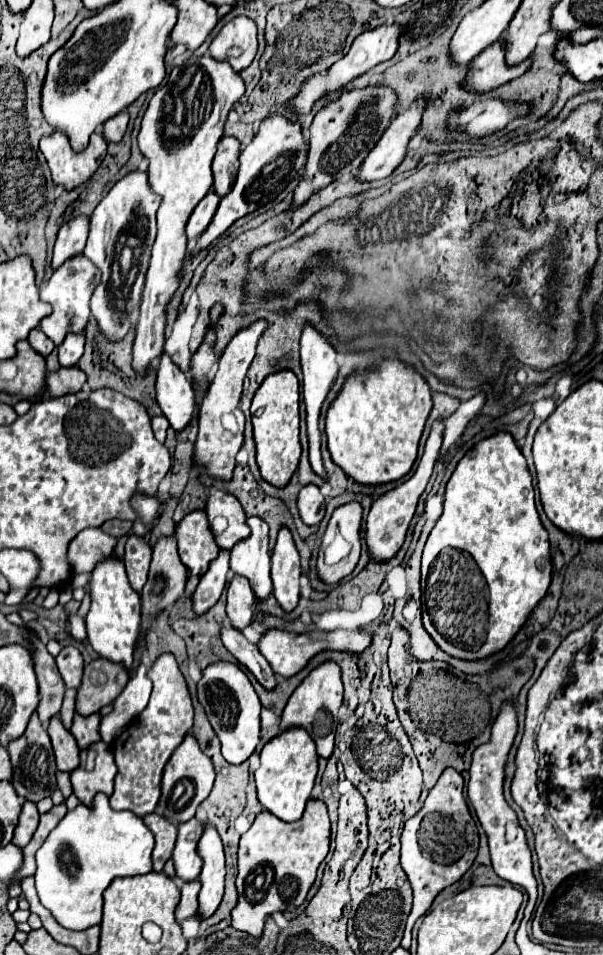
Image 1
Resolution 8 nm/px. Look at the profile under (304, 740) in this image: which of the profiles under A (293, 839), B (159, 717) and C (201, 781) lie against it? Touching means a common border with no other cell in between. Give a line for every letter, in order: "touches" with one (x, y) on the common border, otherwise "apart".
A: touches (284, 820)
B: apart
C: apart

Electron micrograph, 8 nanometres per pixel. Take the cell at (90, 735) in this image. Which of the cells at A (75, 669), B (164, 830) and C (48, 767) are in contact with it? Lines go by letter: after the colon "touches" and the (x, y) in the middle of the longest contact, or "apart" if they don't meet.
A: apart
B: apart
C: apart

